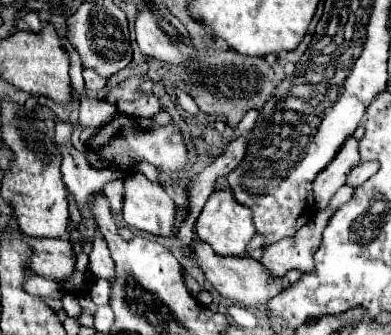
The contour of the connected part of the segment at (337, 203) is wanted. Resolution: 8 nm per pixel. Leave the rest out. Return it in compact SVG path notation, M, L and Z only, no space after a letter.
M343 185L343 187L335 193L335 197L333 197L331 203L327 205L327 209L317 211L315 217L309 221L309 225L303 225L303 229L299 229L299 231L295 233L295 237L283 237L283 241L271 243L271 245L265 249L265 255L261 257L261 263L263 263L271 273L275 273L277 277L285 277L285 273L287 273L289 269L297 269L299 273L311 273L311 269L315 269L315 259L313 259L313 255L315 255L315 249L319 247L319 241L321 241L321 235L323 235L323 229L325 229L327 221L333 217L333 213L335 213L341 205L345 205L345 203L351 199L351 195L353 195L353 189L347 187L347 185Z

